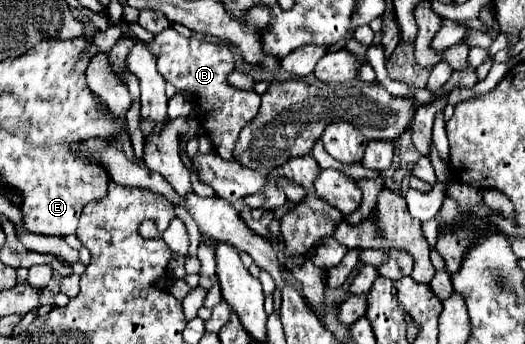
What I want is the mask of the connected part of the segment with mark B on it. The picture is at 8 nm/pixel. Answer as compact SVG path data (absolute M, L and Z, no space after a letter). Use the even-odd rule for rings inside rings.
M173 27L155 35L155 41L147 47L157 57L159 73L167 81L171 81L179 93L189 93L197 97L195 105L203 111L203 117L197 117L203 133L209 135L215 145L215 151L223 159L233 161L233 147L239 137L239 131L257 115L261 97L253 91L241 91L227 85L227 75L235 69L235 57L231 47L223 43L201 41L197 37L181 37Z

